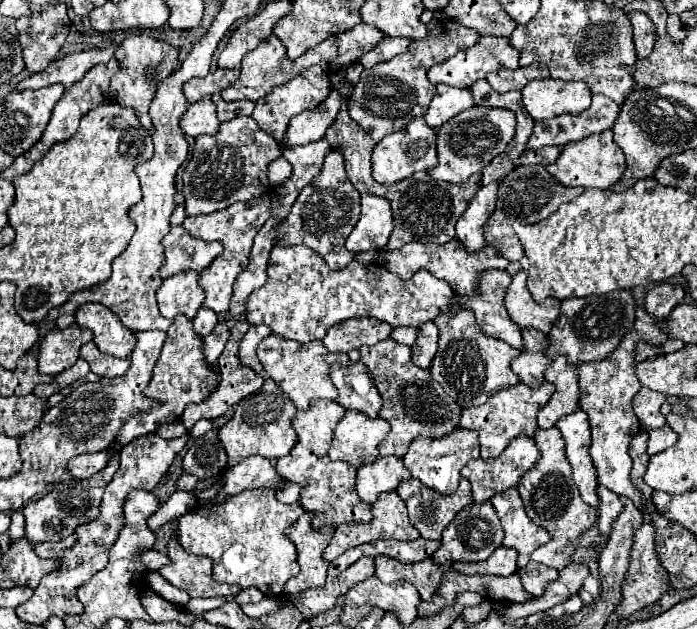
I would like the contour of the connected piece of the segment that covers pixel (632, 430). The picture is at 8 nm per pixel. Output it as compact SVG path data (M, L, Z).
M644 308L636 310L636 324L634 328L622 338L620 346L602 362L586 362L580 364L580 408L588 414L590 428L592 428L592 446L590 456L594 460L598 472L598 484L610 488L616 494L628 496L638 508L642 506L642 494L632 486L628 474L632 468L632 458L628 454L628 446L632 438L640 432L638 418L632 410L632 398L642 388L636 380L636 348L638 342L648 342L652 346L662 346L670 340L668 332L662 330L664 320L650 316Z

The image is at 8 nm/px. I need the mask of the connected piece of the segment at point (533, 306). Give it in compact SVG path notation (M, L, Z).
M520 270L512 278L512 284L506 292L504 304L506 304L510 318L520 328L536 328L536 330L542 330L544 334L550 332L556 318L560 316L560 302L558 300L548 298L546 304L534 302L534 298L530 296L530 292L526 288L526 270Z

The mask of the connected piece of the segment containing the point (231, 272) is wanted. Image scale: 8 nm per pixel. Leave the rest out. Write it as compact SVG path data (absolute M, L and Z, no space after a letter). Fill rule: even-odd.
M268 194L254 198L254 200L248 200L248 202L232 204L228 208L216 210L212 214L186 216L182 226L190 232L190 236L194 236L194 238L218 238L224 244L224 252L218 258L214 258L208 268L204 268L200 272L198 284L206 292L206 300L202 304L204 308L214 310L216 314L222 314L222 312L228 310L228 304L230 304L230 298L232 298L232 284L234 284L236 276L240 274L240 270L246 268L250 248L252 248L252 240L268 218L270 218L270 196Z

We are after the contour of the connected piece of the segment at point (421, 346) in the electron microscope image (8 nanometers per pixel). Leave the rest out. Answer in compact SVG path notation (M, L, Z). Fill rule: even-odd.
M428 322L418 330L418 338L412 346L412 362L428 370L436 352L438 352L438 326L434 322Z

